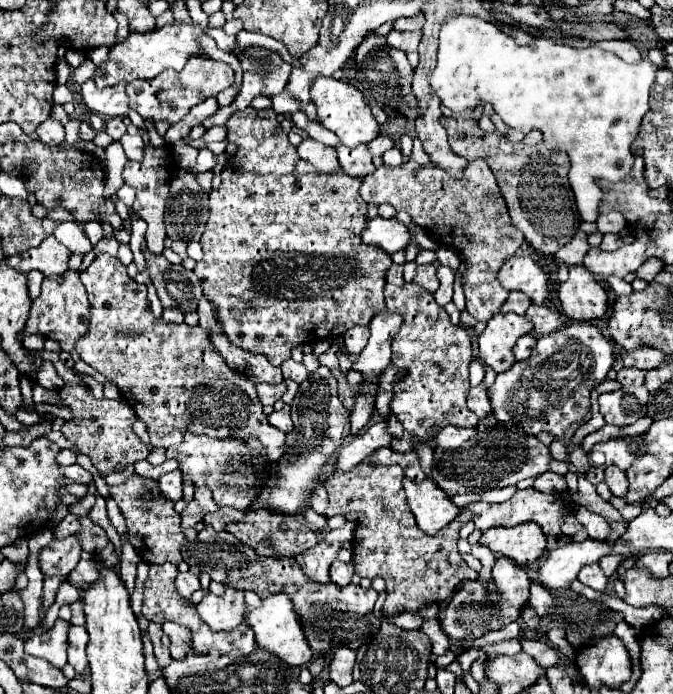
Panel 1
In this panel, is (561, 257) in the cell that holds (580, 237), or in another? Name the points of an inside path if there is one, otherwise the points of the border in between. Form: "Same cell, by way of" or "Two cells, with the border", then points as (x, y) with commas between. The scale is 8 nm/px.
Same cell, by way of (572, 248)

